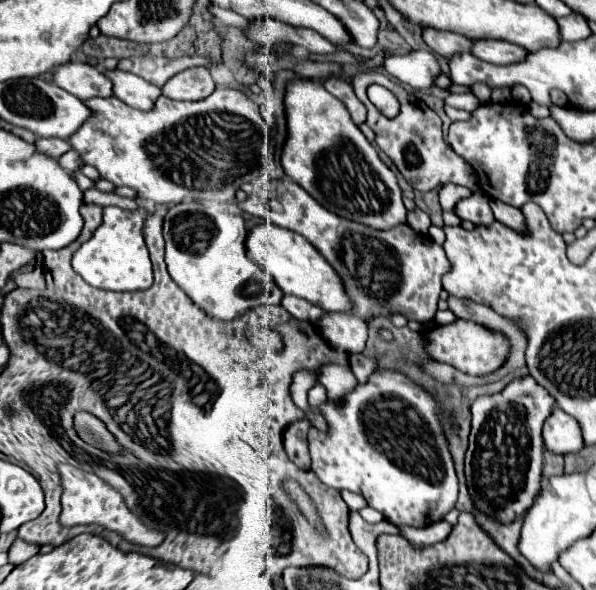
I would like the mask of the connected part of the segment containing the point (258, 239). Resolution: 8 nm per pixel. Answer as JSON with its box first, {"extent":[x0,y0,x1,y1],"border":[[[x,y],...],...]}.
{"extent":[246,222,350,312],"border":[[[270,222],[258,224],[252,230],[248,230],[246,236],[246,254],[250,256],[252,262],[256,262],[264,272],[270,272],[272,278],[276,280],[278,288],[284,294],[292,294],[298,298],[304,298],[308,302],[314,302],[316,306],[324,310],[334,310],[342,312],[350,308],[350,300],[344,292],[342,280],[330,268],[330,264],[318,254],[318,250],[300,234],[274,226]]]}

